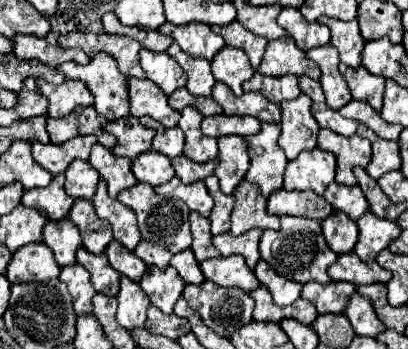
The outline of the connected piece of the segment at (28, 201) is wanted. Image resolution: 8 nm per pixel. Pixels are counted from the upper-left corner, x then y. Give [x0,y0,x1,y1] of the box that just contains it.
[22,174,74,220]

